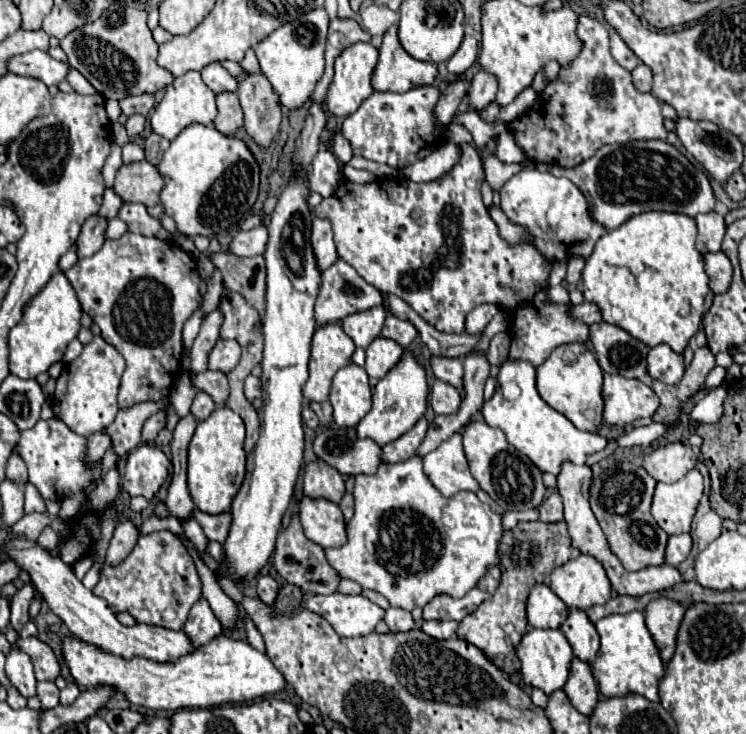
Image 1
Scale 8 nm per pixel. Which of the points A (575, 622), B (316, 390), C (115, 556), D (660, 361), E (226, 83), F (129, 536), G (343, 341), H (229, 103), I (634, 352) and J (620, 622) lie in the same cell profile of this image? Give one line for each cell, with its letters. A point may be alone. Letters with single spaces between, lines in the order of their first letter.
A
B G
C F
D
E
H
I
J

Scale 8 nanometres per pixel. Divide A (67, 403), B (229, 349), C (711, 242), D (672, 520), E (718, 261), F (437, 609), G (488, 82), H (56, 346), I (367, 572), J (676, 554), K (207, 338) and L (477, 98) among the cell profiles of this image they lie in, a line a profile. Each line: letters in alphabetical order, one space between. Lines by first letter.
A
B
C
D
E
F
G L
H
I
J
K

